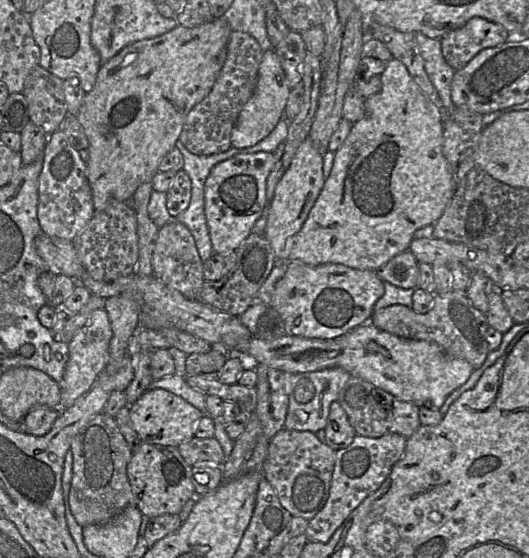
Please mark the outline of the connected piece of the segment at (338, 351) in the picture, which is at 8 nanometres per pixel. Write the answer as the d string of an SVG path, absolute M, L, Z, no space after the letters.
M370 322L334 339L286 335L274 340L261 340L253 336L248 343L240 343L230 352L245 357L249 364L264 364L290 373L340 367L401 401L437 410L450 393L469 379L474 369L468 361L449 356L433 341L402 338L380 330Z

